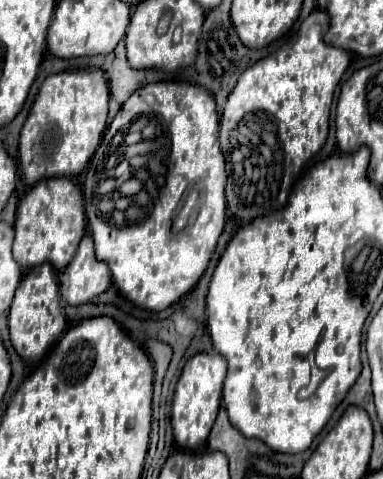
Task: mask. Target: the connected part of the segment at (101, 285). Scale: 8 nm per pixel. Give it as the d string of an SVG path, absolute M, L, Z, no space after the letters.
M85 234L73 260L59 274L61 296L67 300L67 304L77 306L95 300L95 296L105 292L109 284L111 284L109 266L97 260L93 238Z

